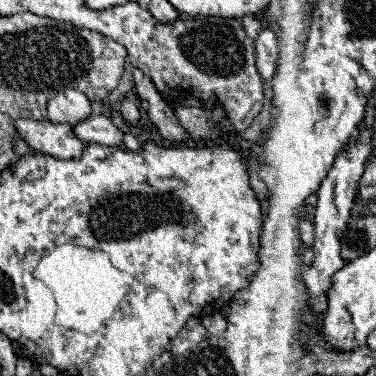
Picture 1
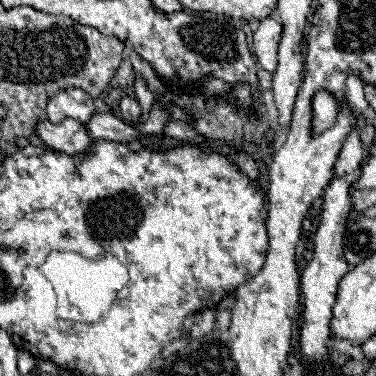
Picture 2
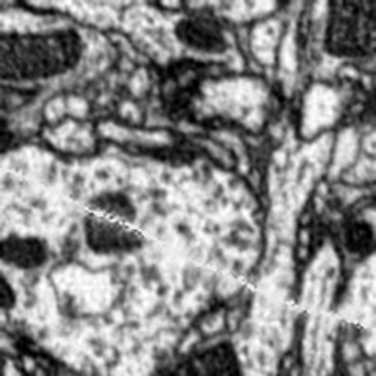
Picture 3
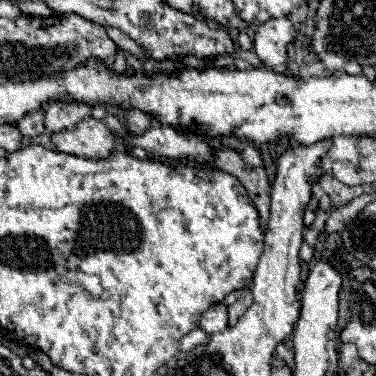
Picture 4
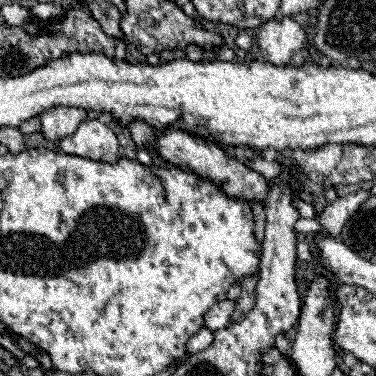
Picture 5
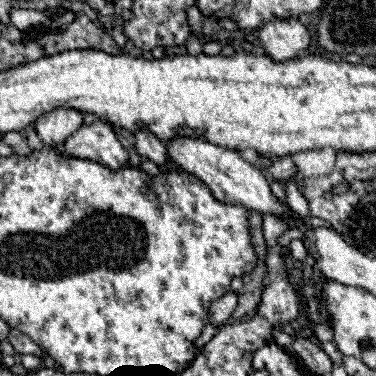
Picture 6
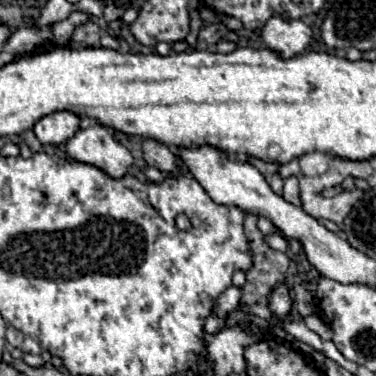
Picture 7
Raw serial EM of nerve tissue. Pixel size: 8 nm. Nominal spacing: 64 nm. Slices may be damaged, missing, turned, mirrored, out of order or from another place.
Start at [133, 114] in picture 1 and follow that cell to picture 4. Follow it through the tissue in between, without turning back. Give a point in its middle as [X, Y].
[139, 124]

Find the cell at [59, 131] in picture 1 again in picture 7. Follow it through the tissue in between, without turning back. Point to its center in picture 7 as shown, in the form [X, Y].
[94, 145]

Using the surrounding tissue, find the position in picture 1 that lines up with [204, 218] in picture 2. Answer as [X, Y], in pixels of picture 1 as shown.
[204, 224]

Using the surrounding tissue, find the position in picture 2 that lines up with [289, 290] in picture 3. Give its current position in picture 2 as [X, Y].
[294, 290]

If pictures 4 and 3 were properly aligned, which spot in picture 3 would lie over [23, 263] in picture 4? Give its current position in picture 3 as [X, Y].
[27, 265]

